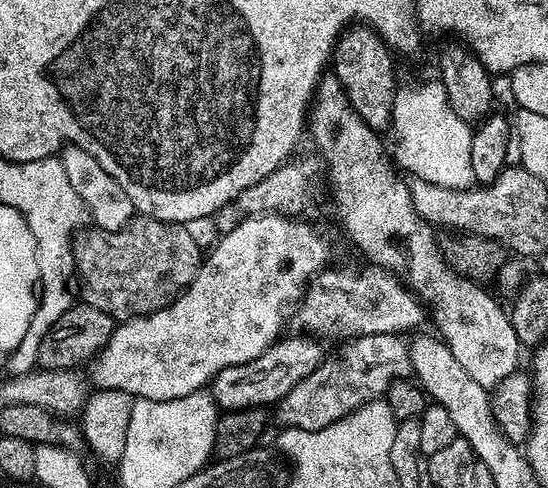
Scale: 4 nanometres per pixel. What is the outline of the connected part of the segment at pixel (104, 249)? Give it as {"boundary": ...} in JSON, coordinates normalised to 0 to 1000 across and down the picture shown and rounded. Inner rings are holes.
{"boundary":[[[245,445],[235,451],[235,459],[215,473],[192,473],[186,465],[175,461],[157,463],[153,469],[142,471],[133,486],[133,545],[137,549],[139,586],[148,586],[148,605],[144,596],[146,619],[166,625],[173,633],[188,633],[188,641],[195,641],[208,658],[226,658],[232,654],[248,654],[254,645],[274,645],[277,637],[288,637],[308,623],[318,621],[338,590],[349,584],[349,576],[356,576],[356,568],[363,559],[370,537],[370,512],[359,500],[359,490],[350,482],[343,463],[328,457],[299,457],[288,449],[274,449],[270,445]]]}

